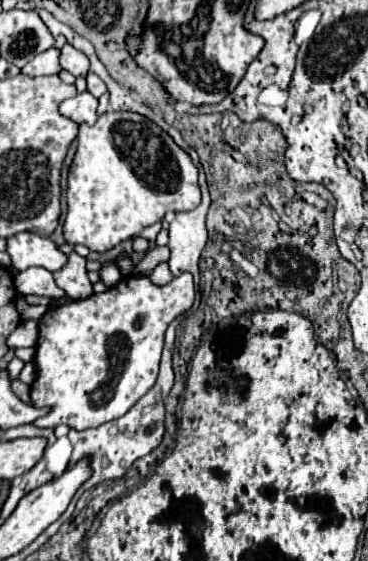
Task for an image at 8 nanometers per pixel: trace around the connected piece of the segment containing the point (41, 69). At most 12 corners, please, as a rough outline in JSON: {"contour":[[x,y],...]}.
{"contour":[[58,49],[36,55],[22,73],[30,77],[60,73]]}

